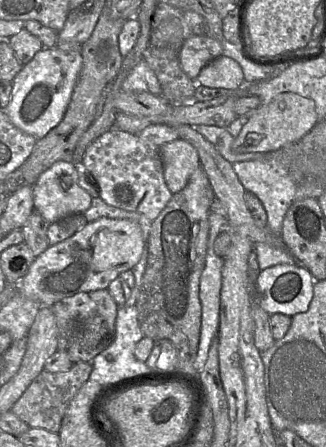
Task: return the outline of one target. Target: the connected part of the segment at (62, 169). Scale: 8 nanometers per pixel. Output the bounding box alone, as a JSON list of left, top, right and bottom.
[33,161,92,224]

